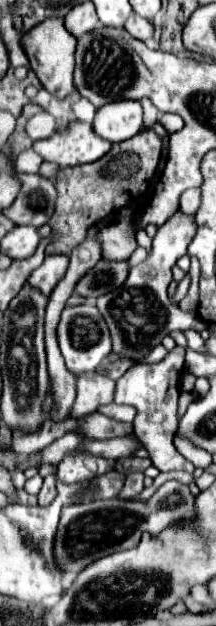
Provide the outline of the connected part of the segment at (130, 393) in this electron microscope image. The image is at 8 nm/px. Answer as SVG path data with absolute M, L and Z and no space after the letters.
M175 346L157 364L135 364L117 380L113 402L129 404L137 410L137 416L133 420L133 432L143 442L155 468L159 468L161 472L183 470L183 472L193 474L195 466L189 460L185 460L173 444L173 434L177 430L179 380L181 380L183 370L185 370L185 348L181 348L181 346Z

